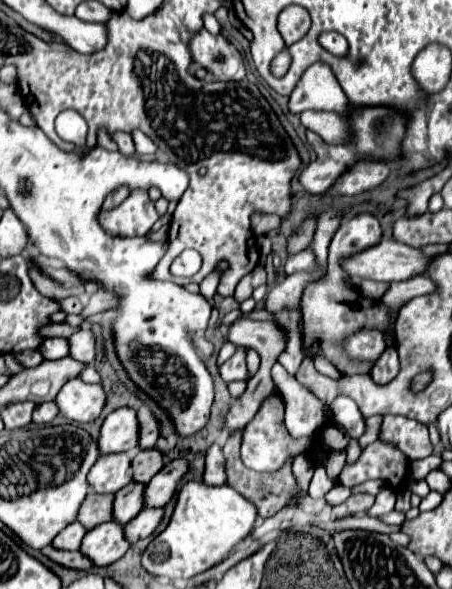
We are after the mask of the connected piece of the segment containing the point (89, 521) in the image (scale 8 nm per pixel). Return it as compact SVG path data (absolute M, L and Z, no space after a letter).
M89 491L87 499L83 501L79 509L77 521L83 523L87 529L93 529L99 523L111 521L111 499L113 495L99 495L99 493Z

